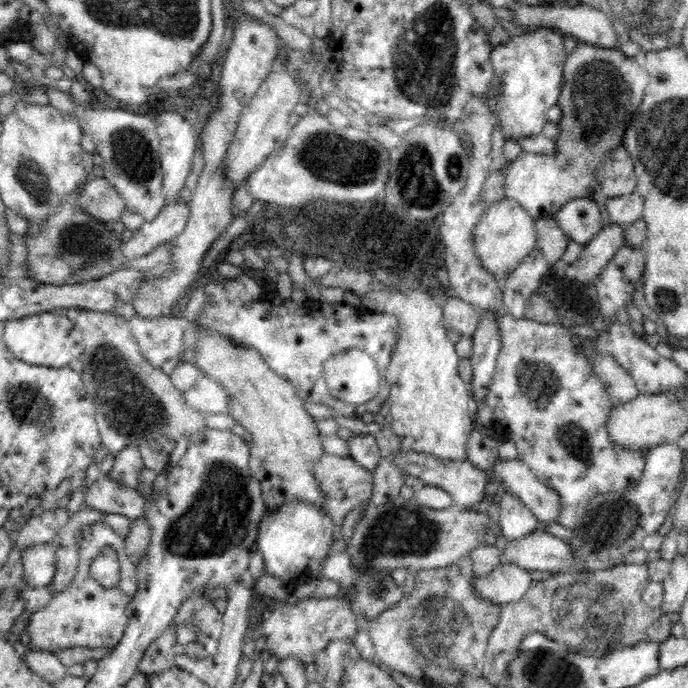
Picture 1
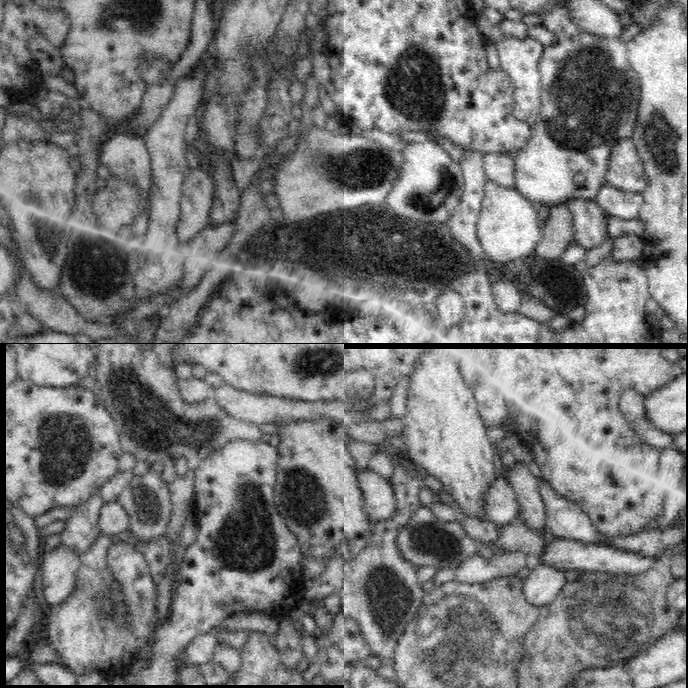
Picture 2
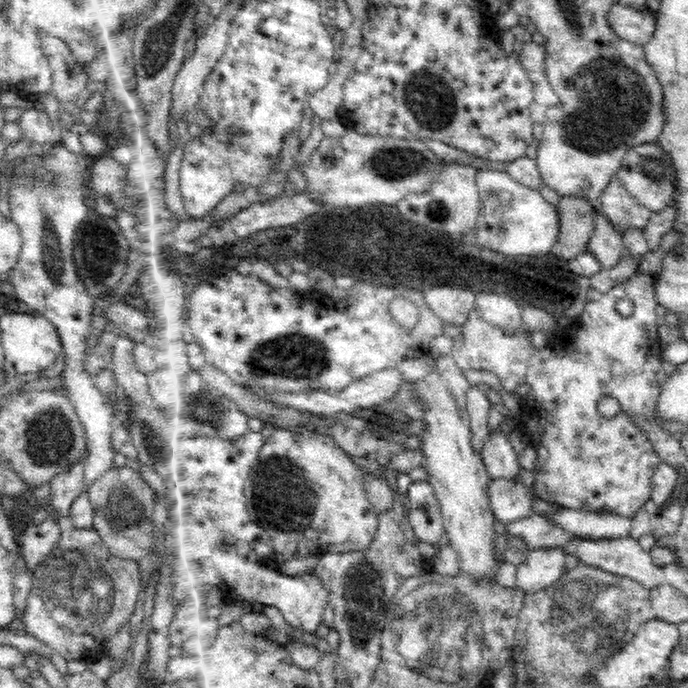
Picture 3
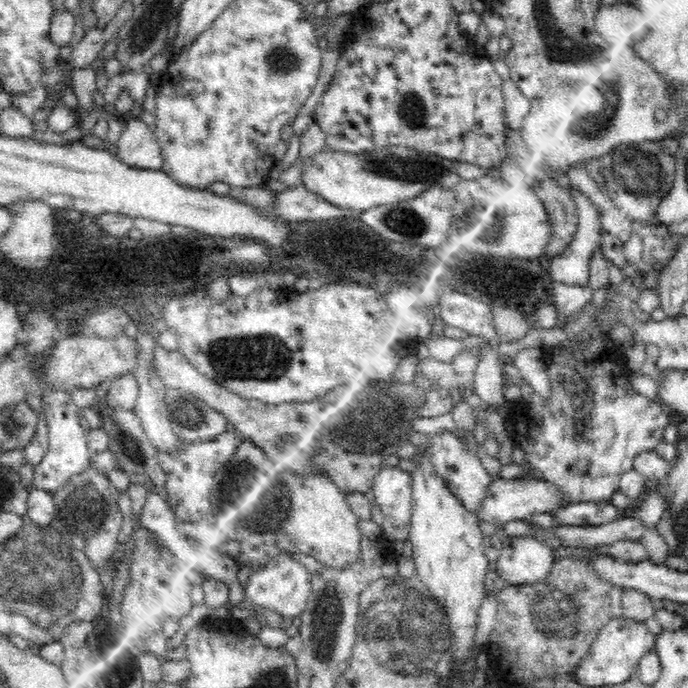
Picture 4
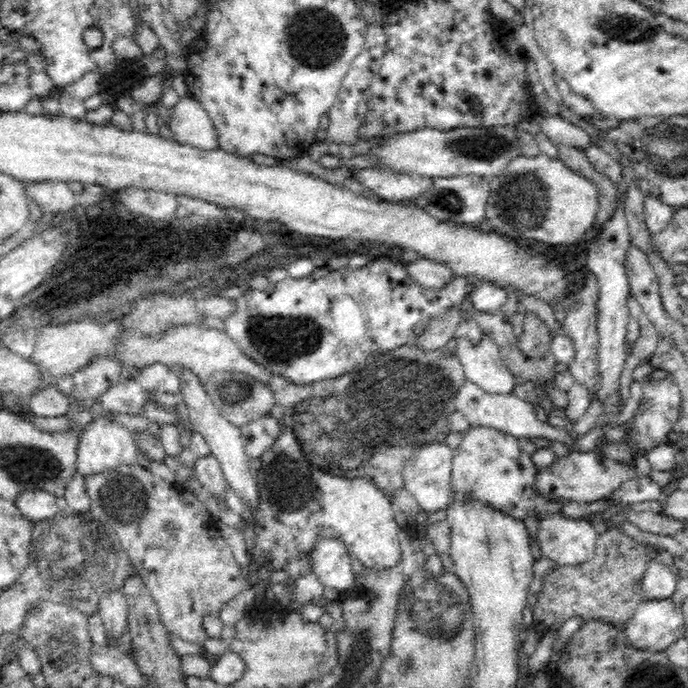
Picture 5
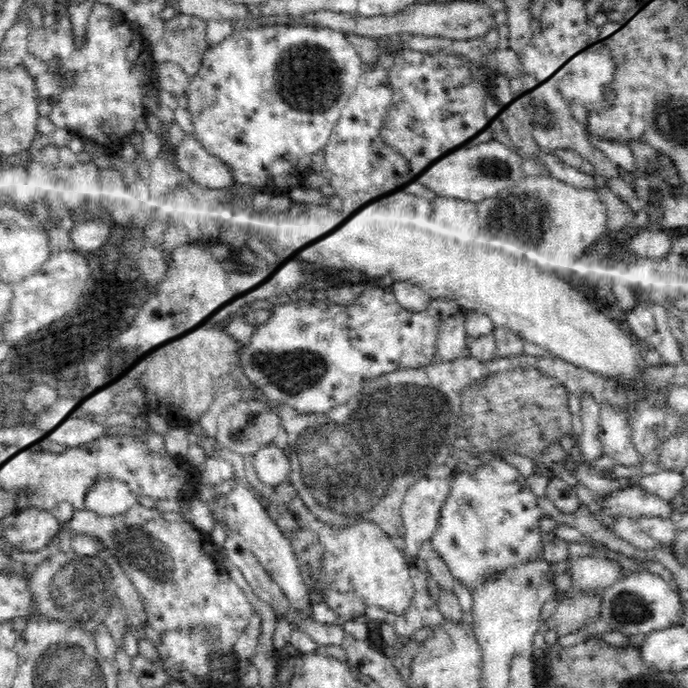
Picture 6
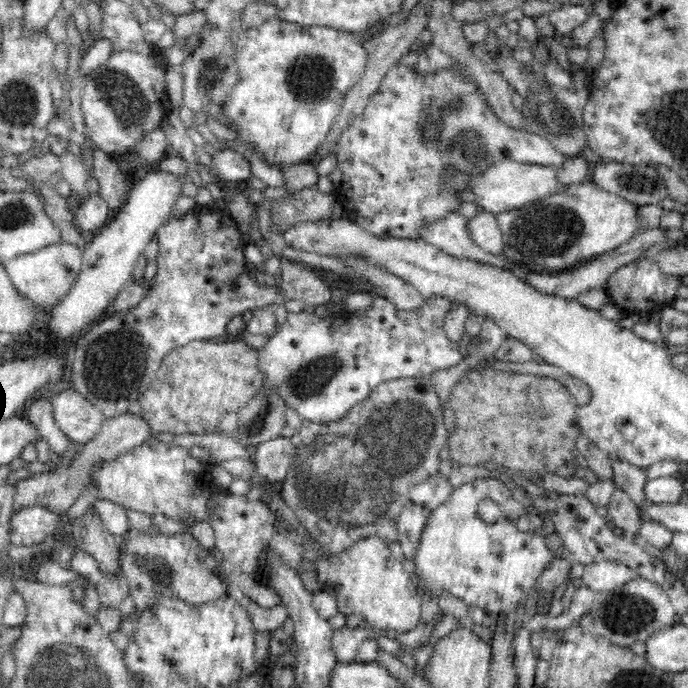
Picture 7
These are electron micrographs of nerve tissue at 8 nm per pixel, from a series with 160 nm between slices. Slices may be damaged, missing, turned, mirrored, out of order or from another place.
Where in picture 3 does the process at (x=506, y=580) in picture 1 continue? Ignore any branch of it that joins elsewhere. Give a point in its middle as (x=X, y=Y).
(x=543, y=567)

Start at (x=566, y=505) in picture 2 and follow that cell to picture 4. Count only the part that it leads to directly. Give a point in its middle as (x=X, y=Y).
(x=585, y=513)

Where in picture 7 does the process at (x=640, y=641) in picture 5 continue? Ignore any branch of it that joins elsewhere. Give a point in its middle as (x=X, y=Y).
(x=675, y=649)

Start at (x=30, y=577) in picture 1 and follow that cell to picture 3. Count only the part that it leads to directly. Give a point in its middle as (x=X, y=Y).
(x=39, y=540)

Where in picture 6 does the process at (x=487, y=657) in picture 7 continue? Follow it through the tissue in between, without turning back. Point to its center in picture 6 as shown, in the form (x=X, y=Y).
(x=447, y=676)

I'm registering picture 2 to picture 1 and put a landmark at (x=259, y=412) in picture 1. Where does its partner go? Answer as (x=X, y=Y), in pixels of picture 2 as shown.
(x=279, y=421)

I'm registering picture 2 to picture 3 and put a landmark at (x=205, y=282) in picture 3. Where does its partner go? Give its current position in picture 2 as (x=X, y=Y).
(x=214, y=299)

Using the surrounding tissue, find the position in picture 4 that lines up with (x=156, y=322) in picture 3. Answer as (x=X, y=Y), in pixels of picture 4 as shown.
(x=123, y=310)

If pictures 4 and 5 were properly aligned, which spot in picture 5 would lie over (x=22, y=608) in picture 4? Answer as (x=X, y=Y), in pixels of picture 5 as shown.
(x=59, y=583)

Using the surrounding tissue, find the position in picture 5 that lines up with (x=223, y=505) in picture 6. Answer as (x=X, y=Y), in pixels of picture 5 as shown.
(x=220, y=474)

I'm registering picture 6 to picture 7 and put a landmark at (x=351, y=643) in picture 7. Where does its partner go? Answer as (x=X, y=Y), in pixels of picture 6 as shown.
(x=355, y=642)

